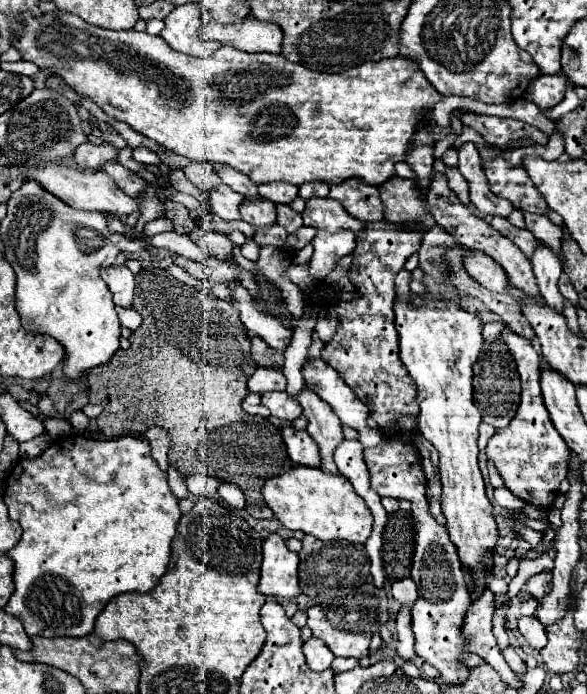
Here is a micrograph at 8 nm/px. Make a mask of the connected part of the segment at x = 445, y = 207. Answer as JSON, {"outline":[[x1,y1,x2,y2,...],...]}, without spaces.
{"outline":[[439,172,433,174,433,182,431,182,429,192,427,192,427,204,429,204,429,210,431,210,431,214,435,216,437,224,439,224,441,228,445,228,449,234,453,234,453,236,461,242,461,246,473,248,473,250,481,250,481,252,485,252,487,256,491,256,495,262,499,262,499,266,505,270,505,274,507,274,507,278,509,278,509,284,511,284,513,288,519,288,519,290,527,292,529,296,537,296,537,294,539,294,539,288,537,288,535,274,533,274,533,268,531,268,529,258,527,258,509,238,505,238,505,236,499,234,495,228,491,228,483,218,473,216,473,214,469,212,469,208,463,206,463,204,457,200,455,192,449,190,447,178,441,176]]}

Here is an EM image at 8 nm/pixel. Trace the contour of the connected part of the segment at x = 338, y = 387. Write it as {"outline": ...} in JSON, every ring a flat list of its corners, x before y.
{"outline":[[307,358,305,364,303,364,303,378,305,378,305,386,309,386,321,400,325,400,325,402,331,406,331,410,339,416,339,420,341,420,343,424,347,424,347,426,351,426,353,430,357,430,357,434,359,434,357,440,359,440,365,448,369,448,369,446,379,446,381,442,385,442,385,438,383,438,383,434,381,434,379,430,367,426,367,418,369,418,367,406,357,400,357,396,345,386,345,382,341,382,341,376,339,376,329,364,325,364,321,358]]}

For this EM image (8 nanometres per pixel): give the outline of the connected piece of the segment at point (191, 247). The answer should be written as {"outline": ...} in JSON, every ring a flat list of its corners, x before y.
{"outline":[[175,230,171,232,165,232,165,234,157,234,153,238,147,238,153,246,161,246,161,248,171,248,175,250,177,254,185,256,185,258,193,258,193,260,205,260,209,258,205,252,201,252,197,248,197,244,189,238,189,236,183,236,183,234,177,234]]}

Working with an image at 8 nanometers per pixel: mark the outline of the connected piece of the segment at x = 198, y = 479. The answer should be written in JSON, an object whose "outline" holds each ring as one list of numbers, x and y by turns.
{"outline":[[193,474,187,478,187,488,193,496,215,496,217,488,221,486,221,480,211,478,211,476,203,476,203,474]]}

